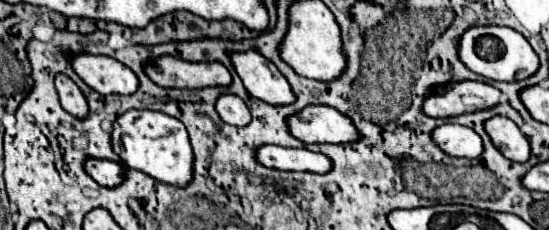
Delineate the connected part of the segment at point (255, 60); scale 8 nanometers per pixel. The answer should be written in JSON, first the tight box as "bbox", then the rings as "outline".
{"bbox":[231,51,297,107],"outline":[[[257,51],[233,53],[231,59],[245,89],[253,97],[275,107],[291,105],[297,101],[289,81],[281,75],[281,71],[269,59],[265,59]]]}

